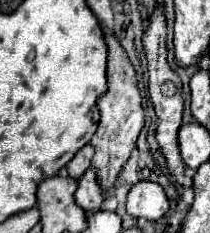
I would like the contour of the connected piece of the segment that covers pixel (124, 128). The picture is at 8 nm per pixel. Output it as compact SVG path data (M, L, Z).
M105 31L105 41L107 41L107 49L109 49L109 57L107 57L109 89L97 101L101 121L99 121L99 127L97 127L97 131L91 139L91 145L95 147L93 167L97 171L97 183L99 183L101 191L107 191L115 185L123 165L127 163L131 151L135 149L137 135L139 135L139 131L143 129L143 123L145 123L145 115L143 115L143 107L141 107L141 95L139 95L139 89L137 89L135 69L133 69L131 61L127 59L127 53L119 45L119 41L107 31Z

